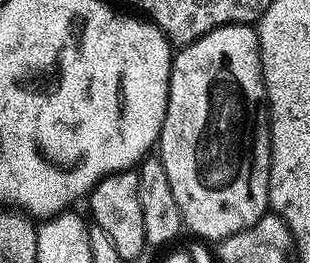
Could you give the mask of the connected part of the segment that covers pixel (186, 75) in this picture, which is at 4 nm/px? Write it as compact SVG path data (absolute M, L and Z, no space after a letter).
M253 24L213 29L173 54L168 111L156 153L164 163L164 171L168 171L172 195L180 206L183 226L189 232L191 229L196 236L217 243L252 227L252 223L266 216L270 203L270 118L258 31Z

